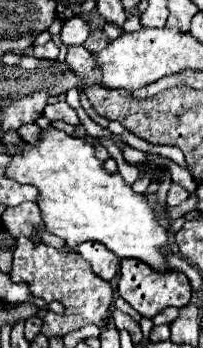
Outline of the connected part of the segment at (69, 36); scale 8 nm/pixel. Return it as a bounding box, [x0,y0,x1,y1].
[60,17,90,47]

